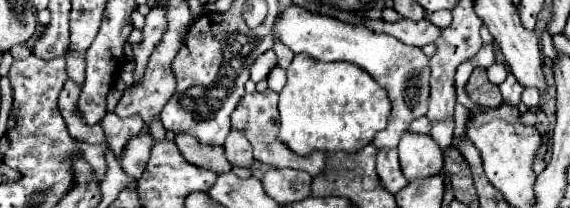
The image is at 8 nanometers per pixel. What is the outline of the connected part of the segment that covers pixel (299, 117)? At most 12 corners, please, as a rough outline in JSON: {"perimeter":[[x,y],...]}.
{"perimeter":[[297,54],[279,94],[295,154],[355,152],[391,100],[351,62]]}

